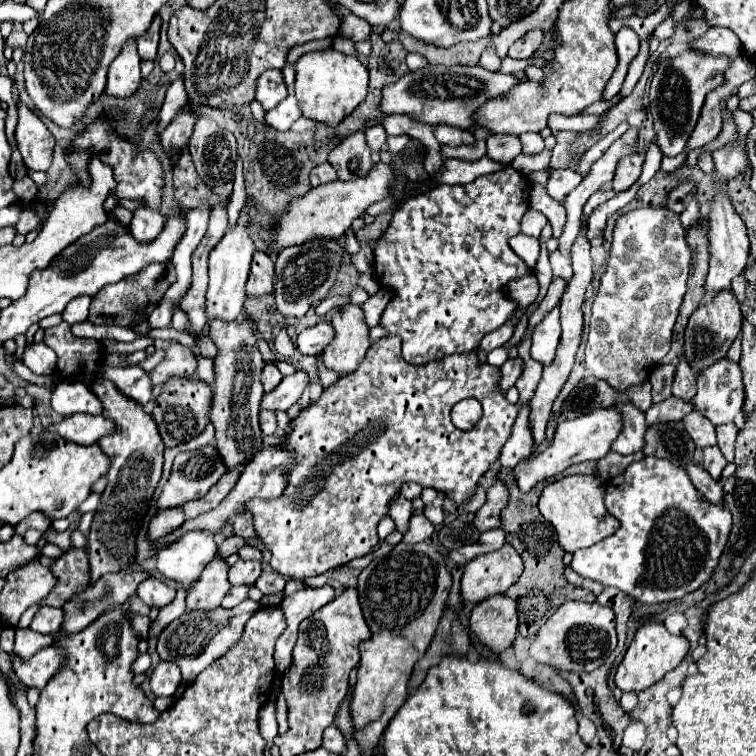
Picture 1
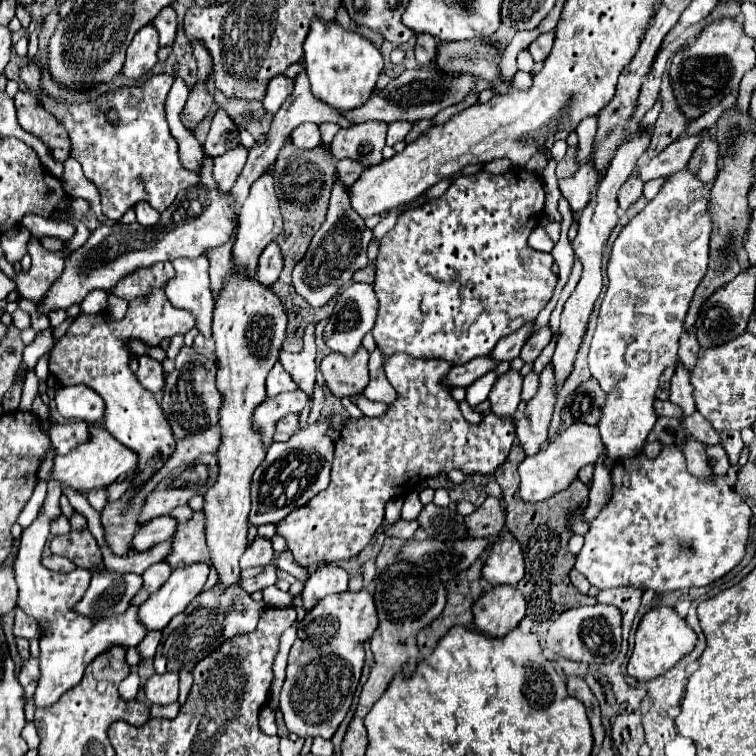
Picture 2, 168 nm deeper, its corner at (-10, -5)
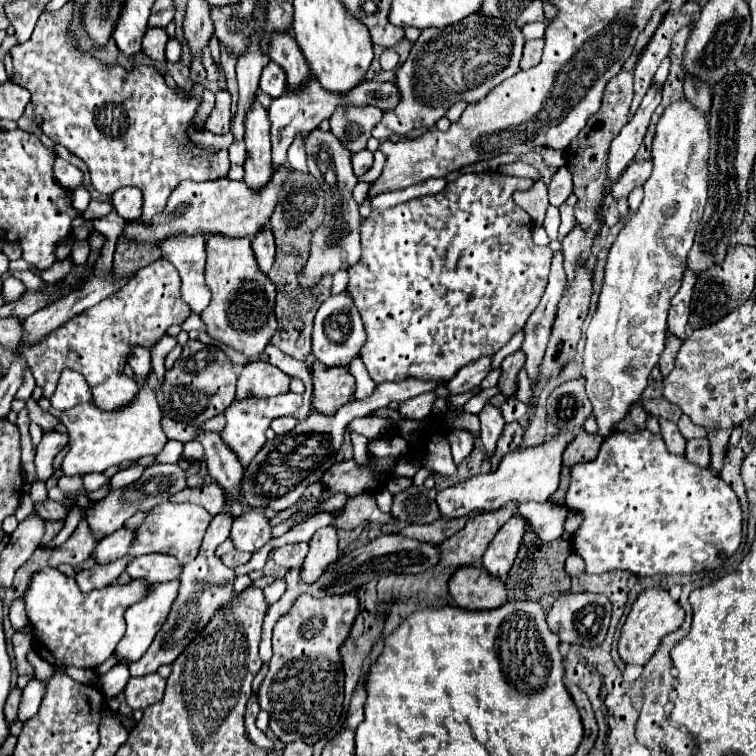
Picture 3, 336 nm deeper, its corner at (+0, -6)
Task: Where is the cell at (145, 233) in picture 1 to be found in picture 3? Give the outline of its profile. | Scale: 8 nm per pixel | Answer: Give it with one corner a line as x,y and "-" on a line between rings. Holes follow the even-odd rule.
136,187
118,189
112,195
112,205
116,213
126,221
134,221
142,217
142,193

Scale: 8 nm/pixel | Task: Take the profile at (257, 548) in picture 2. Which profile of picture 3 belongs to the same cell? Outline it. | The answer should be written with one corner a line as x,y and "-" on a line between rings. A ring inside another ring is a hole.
246,507
246,513
234,521
230,539
234,543
234,549
254,553
262,545
266,545
270,537
270,525
268,519
262,515
262,509

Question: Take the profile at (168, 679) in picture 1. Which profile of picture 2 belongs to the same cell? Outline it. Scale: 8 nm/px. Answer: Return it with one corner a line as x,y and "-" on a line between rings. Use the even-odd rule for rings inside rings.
166,672
166,674
154,674
148,678
144,686
144,694
152,704
172,704
178,700
178,674

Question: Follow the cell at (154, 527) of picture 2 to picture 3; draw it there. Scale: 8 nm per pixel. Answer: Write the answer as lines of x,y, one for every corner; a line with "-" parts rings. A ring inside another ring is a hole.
122,527
120,531
102,537
96,545
96,553
94,553
96,561
98,563
112,563
112,561
124,557
128,553
128,547
130,547
132,539
136,537
136,531
138,529

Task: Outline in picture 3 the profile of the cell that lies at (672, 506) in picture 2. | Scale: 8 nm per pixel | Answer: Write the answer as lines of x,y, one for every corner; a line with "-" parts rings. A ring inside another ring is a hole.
648,429
640,431
640,433
616,431
612,437
604,439
602,449
600,449
600,453
594,461
574,465
570,487
568,487
568,493
566,493
566,505
568,505
568,509
580,511
584,515
580,529
572,535
572,549
574,549
576,555
580,555
584,559
588,575
600,575
600,573
608,573
608,571
630,571
638,577
652,577
652,575
690,575
690,573
710,571
718,565
718,561
726,561
728,557
732,557
742,543
742,509
740,509
736,493
718,475
714,475
710,469
702,469
698,465
688,463
686,457
670,453
666,449
666,443
662,441
662,437
652,435

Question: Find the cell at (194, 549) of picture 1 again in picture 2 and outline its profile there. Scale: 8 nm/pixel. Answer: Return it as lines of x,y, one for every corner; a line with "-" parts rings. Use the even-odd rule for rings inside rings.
206,562
176,568
160,590
150,594
150,598
138,606
138,622
144,626
144,630
154,632
166,628
168,622
180,614
204,588
208,572
210,566
206,566

